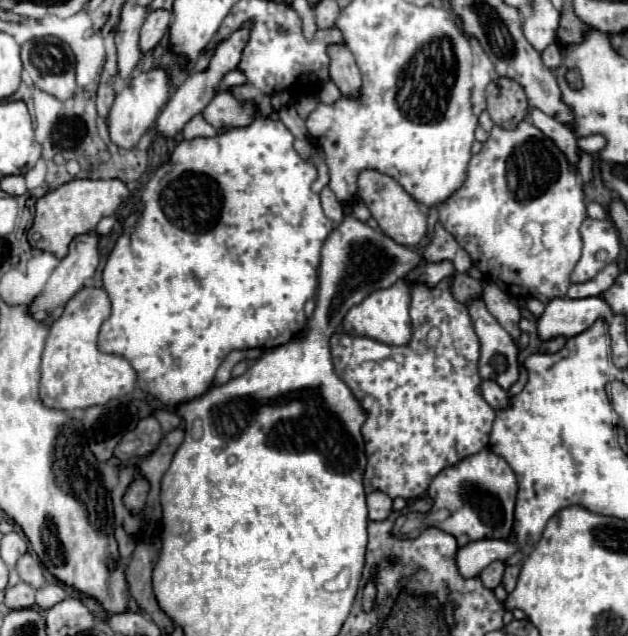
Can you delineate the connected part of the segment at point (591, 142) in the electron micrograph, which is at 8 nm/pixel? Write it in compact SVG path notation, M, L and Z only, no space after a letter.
M593 134L593 136L578 139L578 148L581 148L583 152L589 152L589 154L595 154L595 152L603 150L605 144L607 144L607 140L601 134Z

